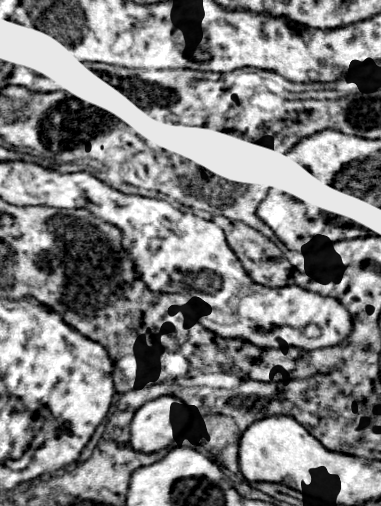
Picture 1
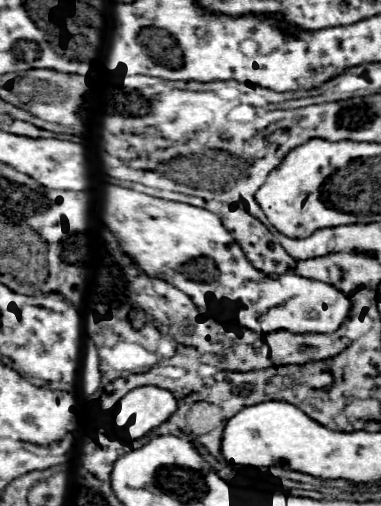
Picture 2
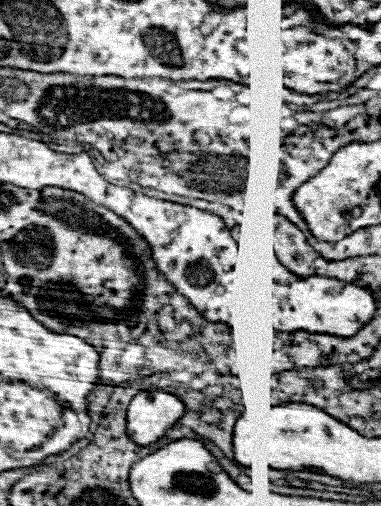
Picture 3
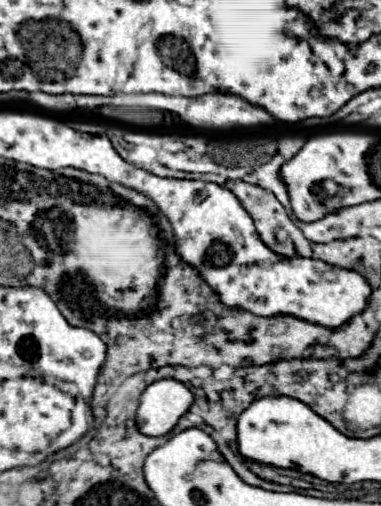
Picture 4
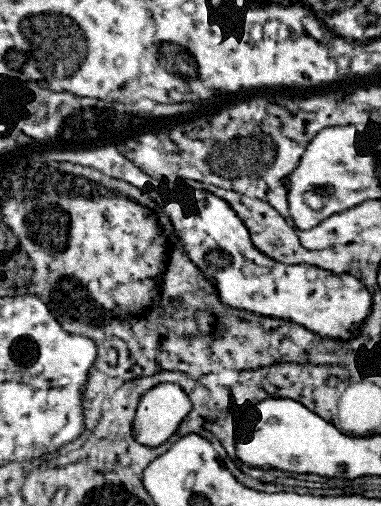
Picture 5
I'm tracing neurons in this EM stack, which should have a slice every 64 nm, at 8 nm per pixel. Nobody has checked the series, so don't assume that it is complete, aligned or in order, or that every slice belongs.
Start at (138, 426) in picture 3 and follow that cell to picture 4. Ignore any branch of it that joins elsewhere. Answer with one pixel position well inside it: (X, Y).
(161, 408)

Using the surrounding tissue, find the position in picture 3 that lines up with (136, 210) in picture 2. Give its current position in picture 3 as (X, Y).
(151, 213)

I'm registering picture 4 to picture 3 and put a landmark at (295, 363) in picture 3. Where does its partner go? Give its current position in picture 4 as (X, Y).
(281, 352)

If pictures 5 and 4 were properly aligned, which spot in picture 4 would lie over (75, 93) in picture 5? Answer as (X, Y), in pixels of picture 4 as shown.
(71, 95)

